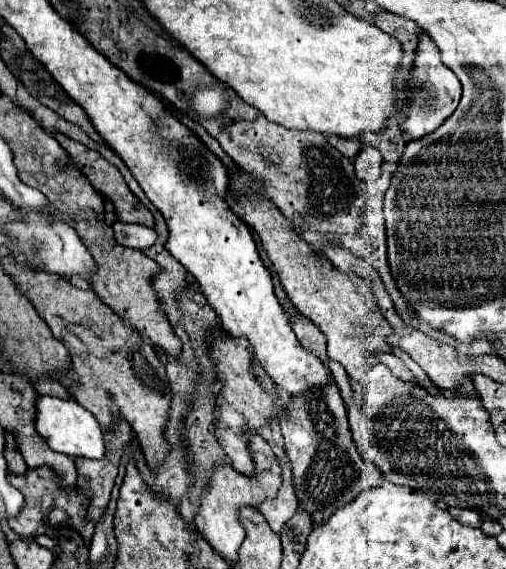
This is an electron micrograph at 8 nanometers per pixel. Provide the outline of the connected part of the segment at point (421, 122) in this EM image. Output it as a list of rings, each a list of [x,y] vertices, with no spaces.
[[[419,35],[419,47],[415,51],[413,71],[407,79],[407,99],[401,105],[407,117],[399,123],[399,129],[411,139],[425,137],[427,133],[437,131],[437,127],[441,127],[441,123],[449,119],[449,115],[453,115],[459,99],[461,99],[461,83],[457,75],[453,75],[453,71],[449,71],[449,67],[441,63],[437,45],[431,43],[427,35]]]

